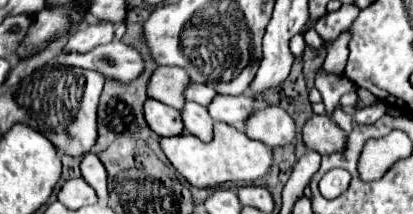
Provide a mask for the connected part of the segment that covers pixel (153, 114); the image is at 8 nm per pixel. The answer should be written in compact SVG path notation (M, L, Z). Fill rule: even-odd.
M157 100L145 102L145 120L153 132L159 136L179 136L183 134L183 120L181 112L169 108Z

